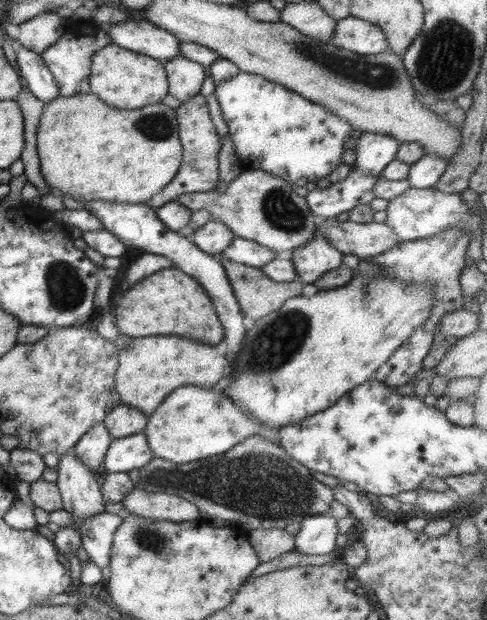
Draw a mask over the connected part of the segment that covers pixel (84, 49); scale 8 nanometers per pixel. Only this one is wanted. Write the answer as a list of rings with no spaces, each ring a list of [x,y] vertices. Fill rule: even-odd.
[[[70,22],[61,38],[40,54],[55,79],[58,94],[63,97],[71,97],[80,93],[90,94],[88,78],[91,72],[92,56],[97,50],[111,43],[113,39],[109,38],[105,27],[95,22]]]

